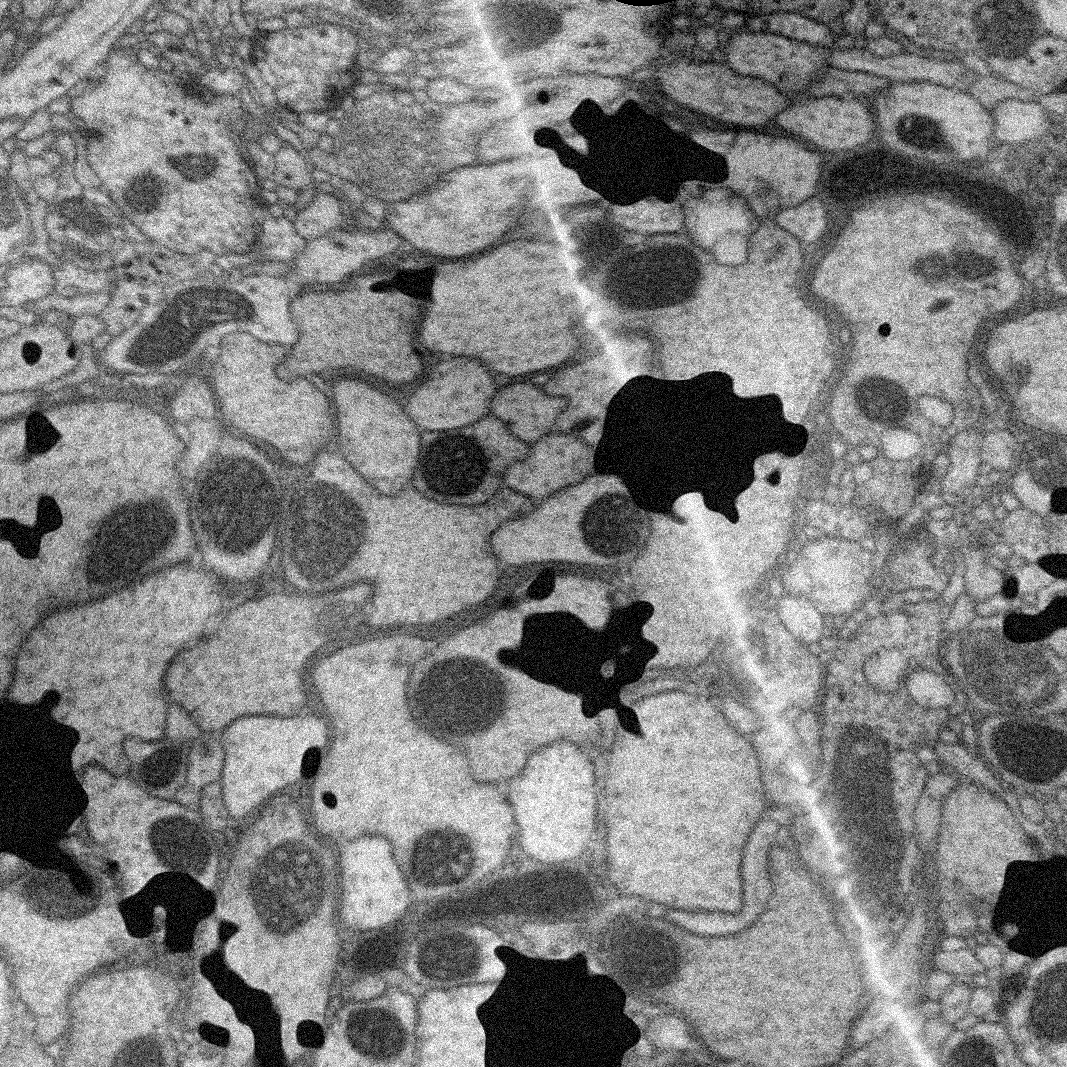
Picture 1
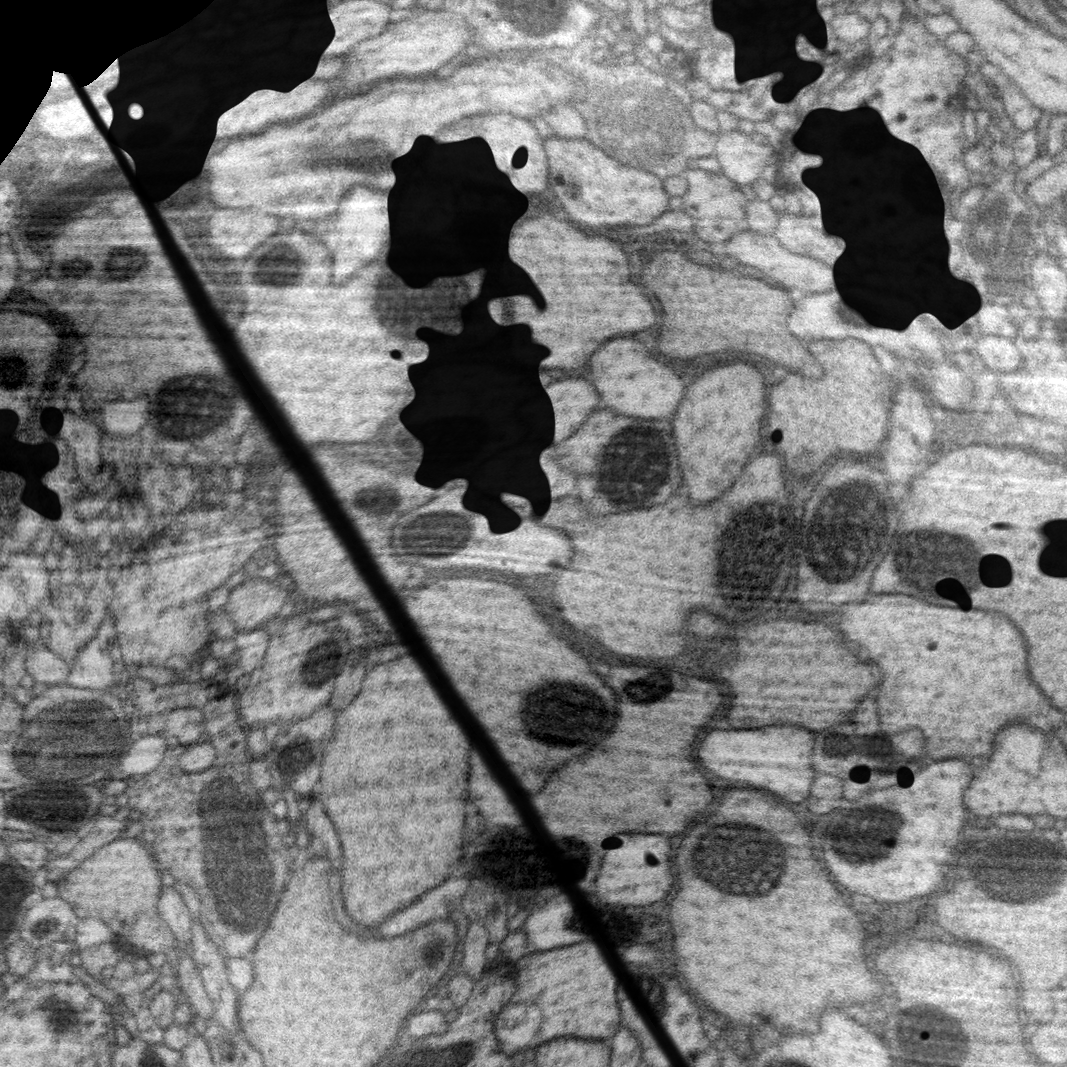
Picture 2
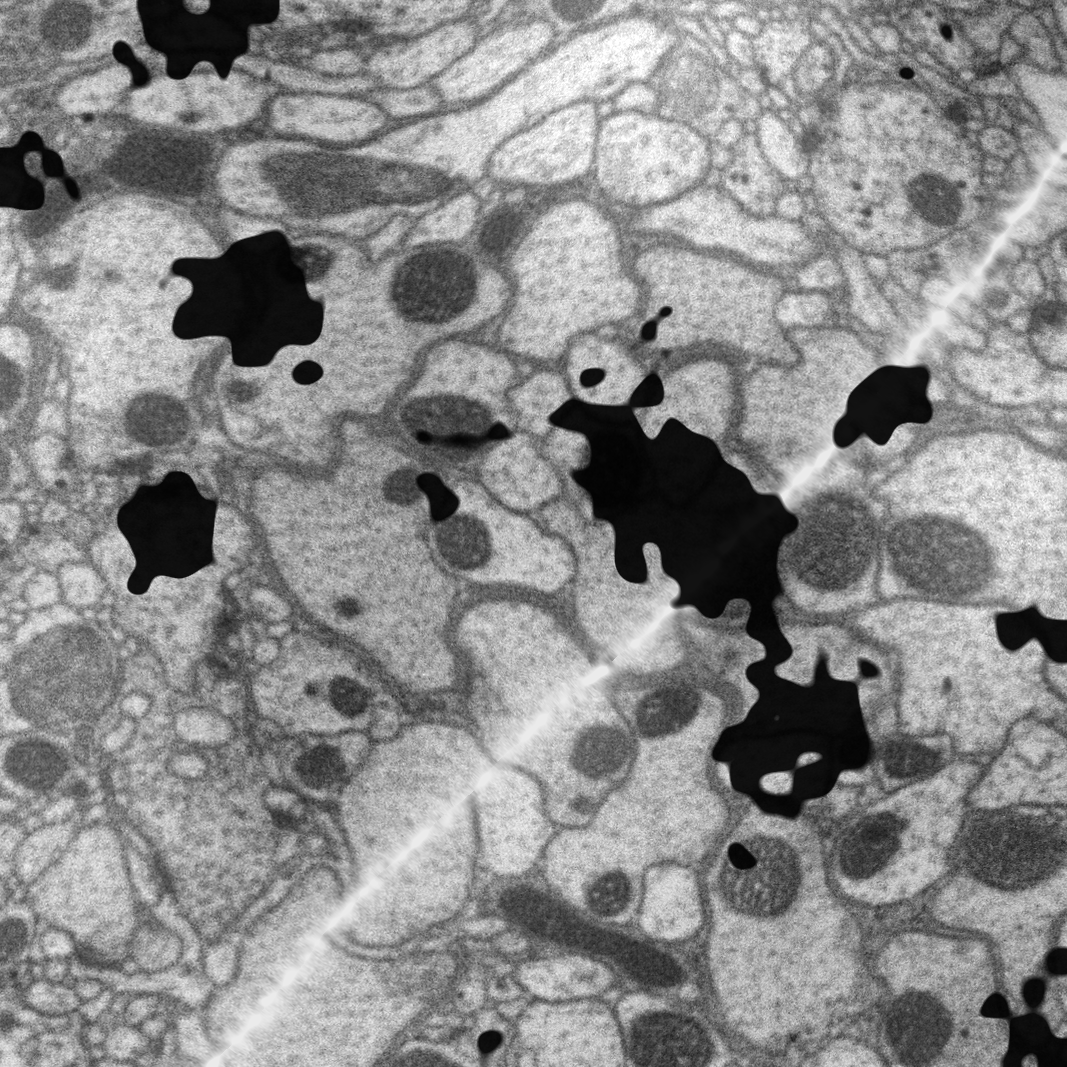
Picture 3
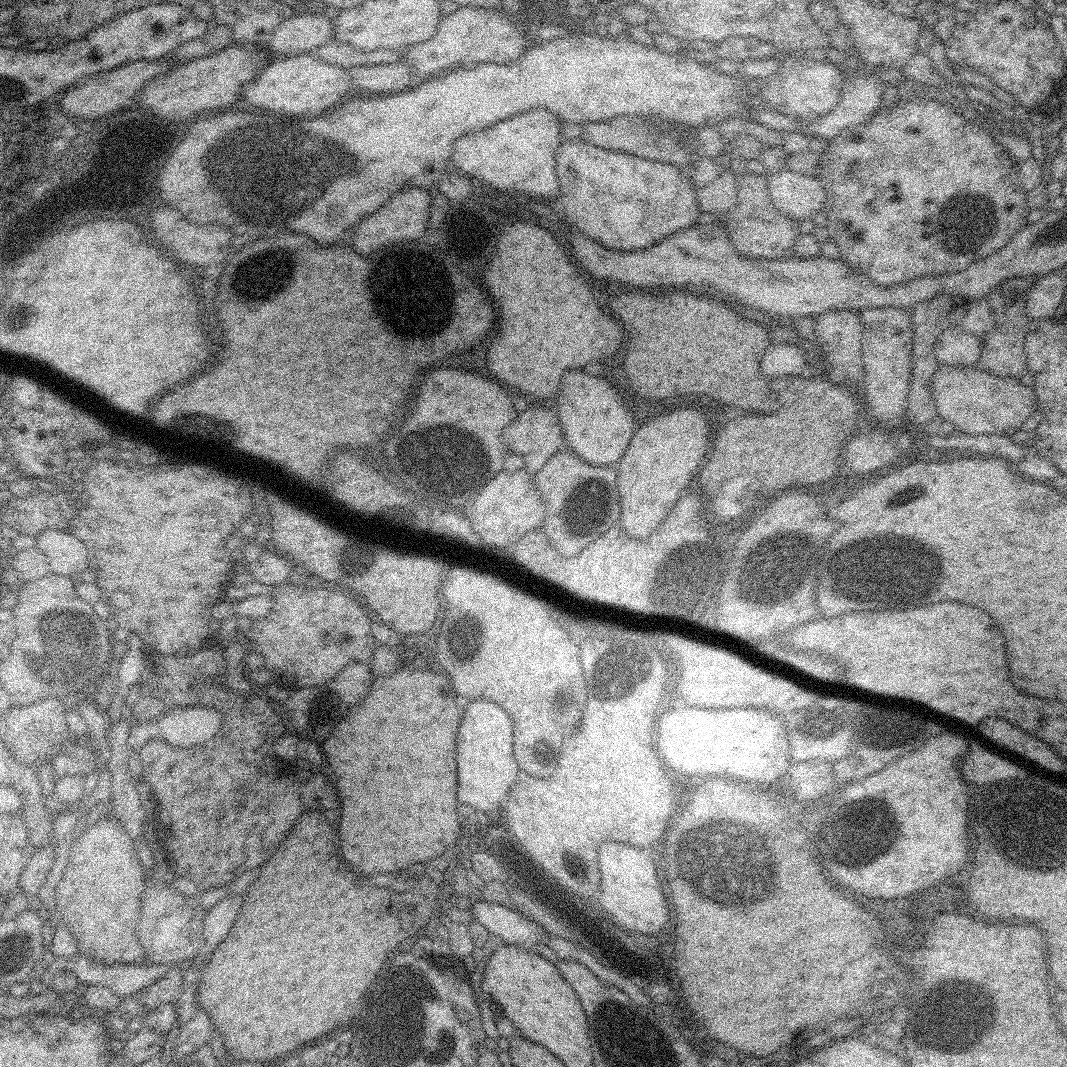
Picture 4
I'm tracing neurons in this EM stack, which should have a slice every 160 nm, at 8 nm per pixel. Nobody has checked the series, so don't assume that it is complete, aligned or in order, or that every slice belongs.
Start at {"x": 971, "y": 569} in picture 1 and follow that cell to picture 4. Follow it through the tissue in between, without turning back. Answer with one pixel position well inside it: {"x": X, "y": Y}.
{"x": 48, "y": 512}

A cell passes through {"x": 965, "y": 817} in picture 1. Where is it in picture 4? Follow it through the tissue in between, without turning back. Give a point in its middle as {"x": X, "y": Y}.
{"x": 101, "y": 892}

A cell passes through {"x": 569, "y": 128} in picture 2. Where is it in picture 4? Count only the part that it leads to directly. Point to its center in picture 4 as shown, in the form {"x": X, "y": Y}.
{"x": 626, "y": 134}

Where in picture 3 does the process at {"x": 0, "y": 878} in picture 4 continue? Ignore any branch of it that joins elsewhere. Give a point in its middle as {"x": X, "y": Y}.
{"x": 0, "y": 843}

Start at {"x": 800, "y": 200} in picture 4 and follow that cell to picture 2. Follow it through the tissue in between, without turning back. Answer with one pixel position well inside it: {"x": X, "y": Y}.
{"x": 741, "y": 158}

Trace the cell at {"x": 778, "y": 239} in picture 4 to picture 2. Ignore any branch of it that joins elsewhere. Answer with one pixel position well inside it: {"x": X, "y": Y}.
{"x": 714, "y": 203}

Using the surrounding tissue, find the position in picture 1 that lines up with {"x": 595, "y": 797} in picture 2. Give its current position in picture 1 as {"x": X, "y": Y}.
{"x": 423, "y": 788}

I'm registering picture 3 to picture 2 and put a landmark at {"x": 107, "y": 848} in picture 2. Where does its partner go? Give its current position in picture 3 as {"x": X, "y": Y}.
{"x": 87, "y": 825}

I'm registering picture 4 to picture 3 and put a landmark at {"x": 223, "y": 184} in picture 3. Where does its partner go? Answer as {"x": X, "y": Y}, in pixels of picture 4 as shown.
{"x": 190, "y": 190}

